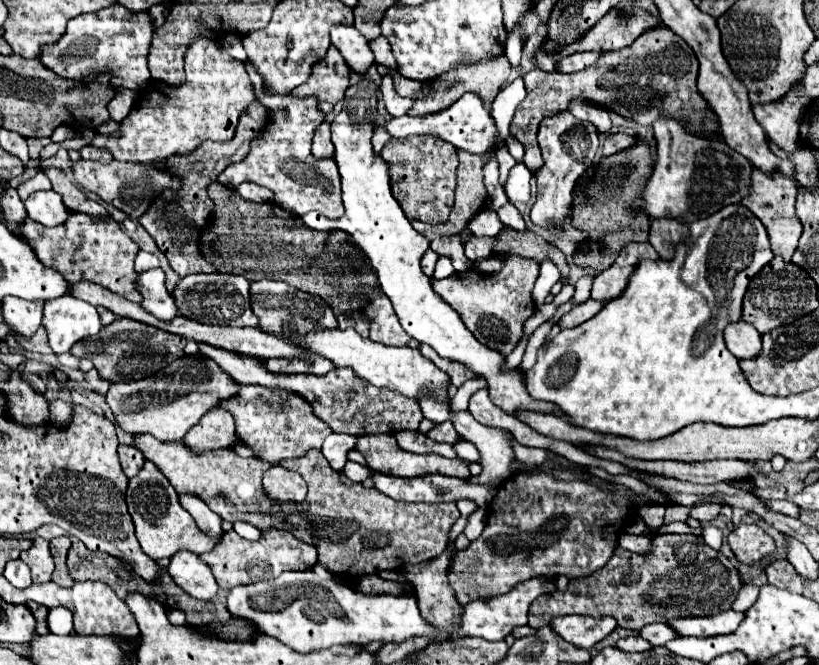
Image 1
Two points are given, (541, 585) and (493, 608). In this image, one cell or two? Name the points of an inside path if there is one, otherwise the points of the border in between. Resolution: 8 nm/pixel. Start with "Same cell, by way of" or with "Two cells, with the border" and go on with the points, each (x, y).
Same cell, by way of (517, 594)

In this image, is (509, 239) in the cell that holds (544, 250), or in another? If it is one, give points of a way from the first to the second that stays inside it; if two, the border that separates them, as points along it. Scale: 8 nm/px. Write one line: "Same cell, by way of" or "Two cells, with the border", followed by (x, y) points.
Same cell, by way of (526, 251)

